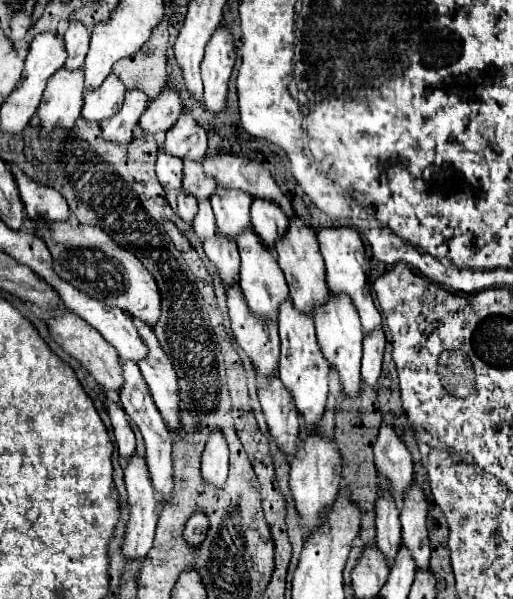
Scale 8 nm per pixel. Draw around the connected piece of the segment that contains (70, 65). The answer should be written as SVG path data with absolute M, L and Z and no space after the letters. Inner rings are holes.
M70 22L70 28L64 34L64 44L66 44L66 70L76 70L82 66L84 62L84 54L88 52L88 42L90 42L90 34L88 30L80 24L80 22Z

